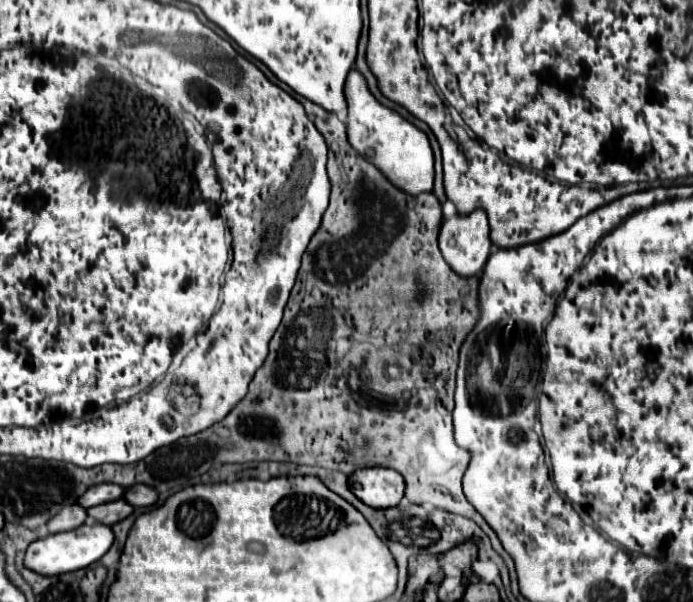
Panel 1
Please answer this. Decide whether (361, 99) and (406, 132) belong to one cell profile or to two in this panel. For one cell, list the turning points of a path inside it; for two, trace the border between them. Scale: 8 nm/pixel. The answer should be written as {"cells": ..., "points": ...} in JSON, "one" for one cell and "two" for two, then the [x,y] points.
{"cells":"one","points":[[361,113]]}

